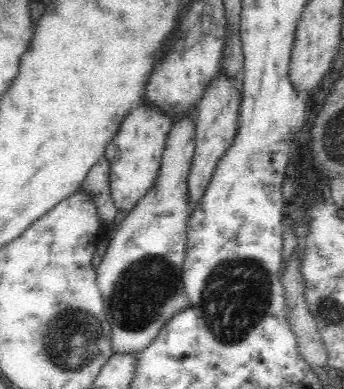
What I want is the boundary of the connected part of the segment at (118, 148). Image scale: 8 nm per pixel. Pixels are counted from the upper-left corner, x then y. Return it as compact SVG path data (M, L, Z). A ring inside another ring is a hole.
M142 103L142 106L120 122L118 132L106 144L104 155L109 162L110 196L118 212L130 213L136 203L155 185L173 123L164 111L152 109Z

